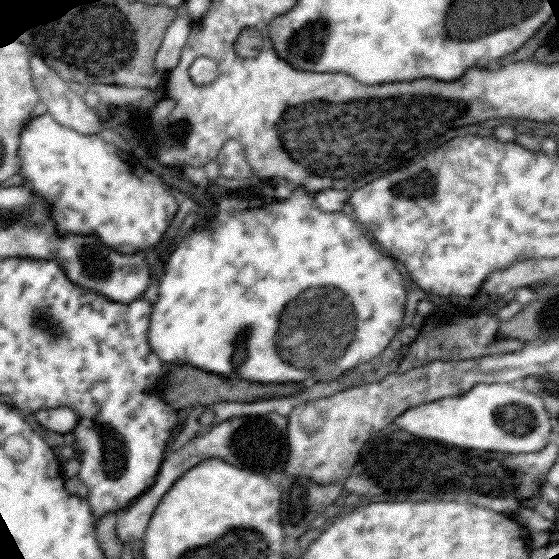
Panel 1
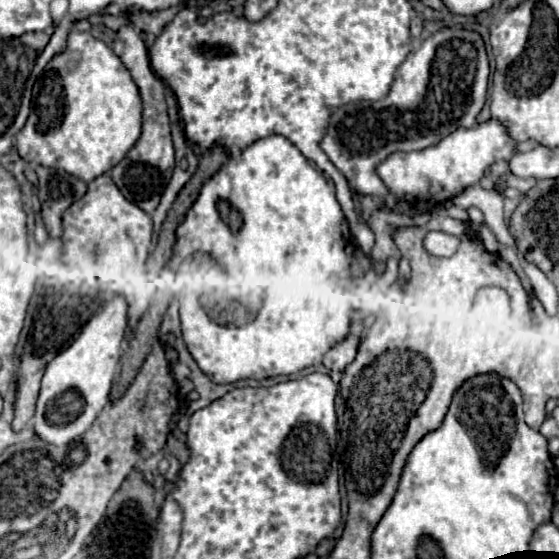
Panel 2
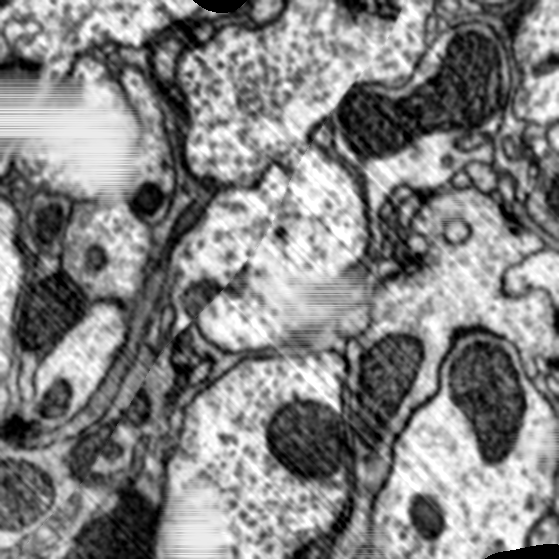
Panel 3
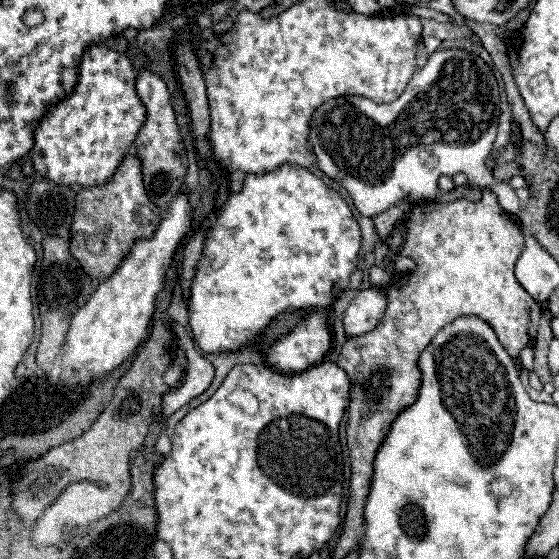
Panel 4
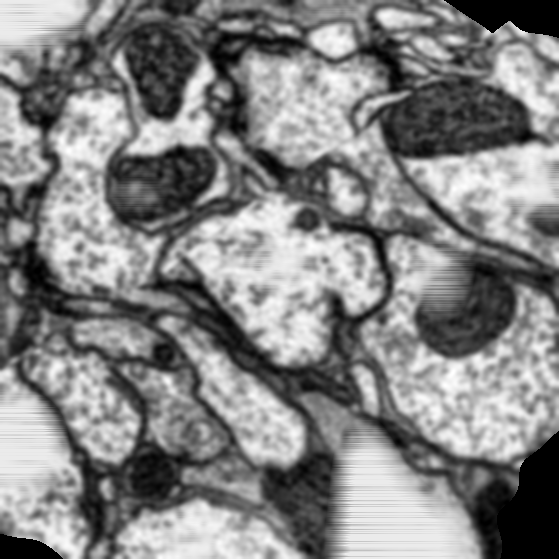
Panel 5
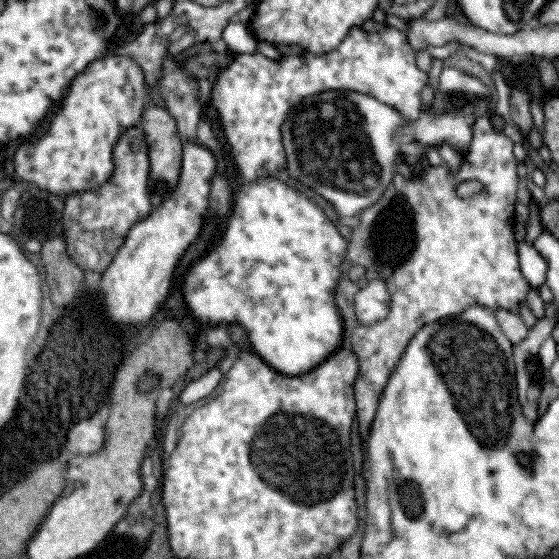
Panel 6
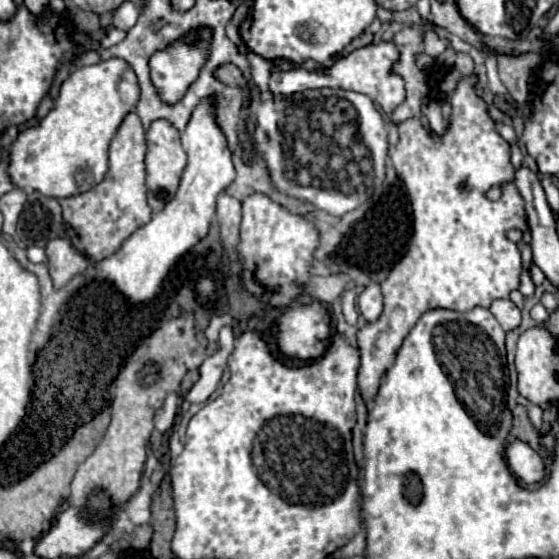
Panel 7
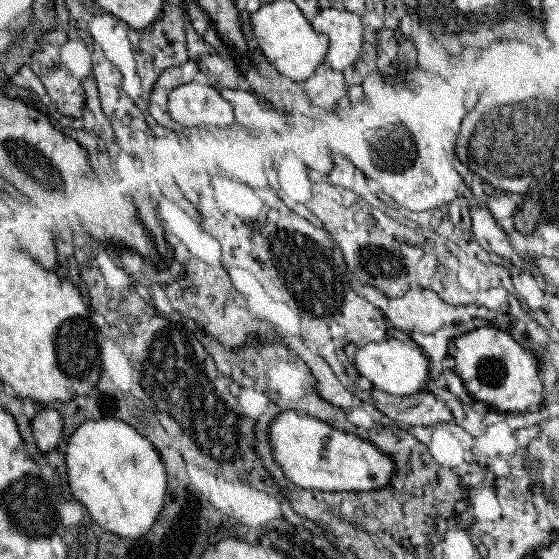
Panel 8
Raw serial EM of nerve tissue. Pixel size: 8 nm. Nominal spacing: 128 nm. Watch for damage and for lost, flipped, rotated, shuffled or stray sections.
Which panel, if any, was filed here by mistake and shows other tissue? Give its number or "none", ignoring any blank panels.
8

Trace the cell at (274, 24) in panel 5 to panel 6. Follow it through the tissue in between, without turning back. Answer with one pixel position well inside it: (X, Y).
(534, 230)

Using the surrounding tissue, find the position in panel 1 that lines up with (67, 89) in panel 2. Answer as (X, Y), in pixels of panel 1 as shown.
(210, 547)

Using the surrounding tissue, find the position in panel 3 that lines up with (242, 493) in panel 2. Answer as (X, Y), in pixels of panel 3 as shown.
(242, 475)

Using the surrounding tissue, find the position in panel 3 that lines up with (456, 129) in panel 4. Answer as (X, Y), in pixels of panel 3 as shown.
(466, 113)

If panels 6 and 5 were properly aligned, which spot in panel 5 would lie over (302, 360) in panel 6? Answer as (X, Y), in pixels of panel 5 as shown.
(375, 276)

